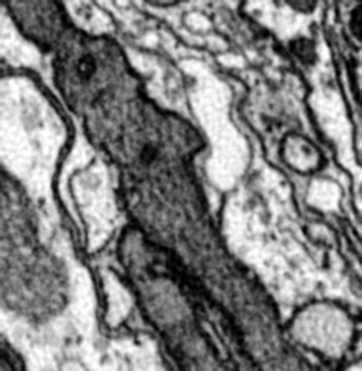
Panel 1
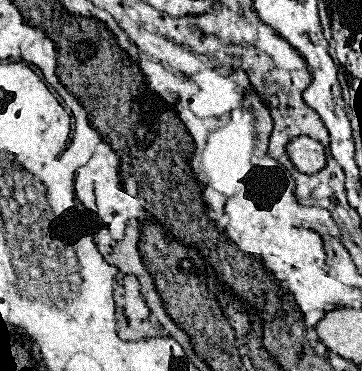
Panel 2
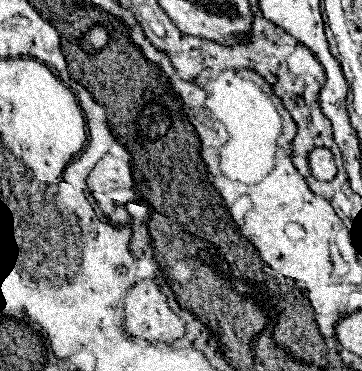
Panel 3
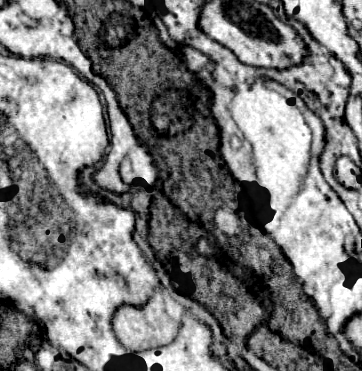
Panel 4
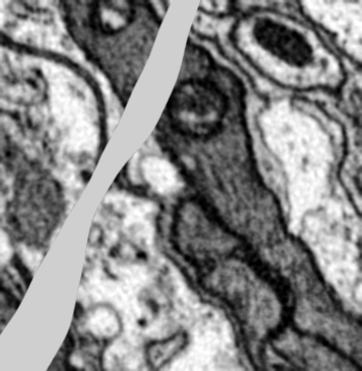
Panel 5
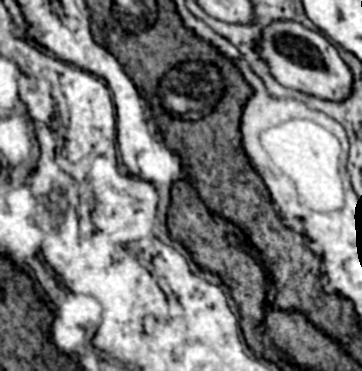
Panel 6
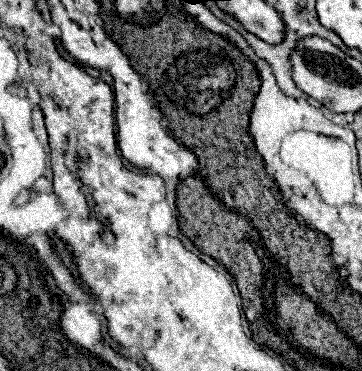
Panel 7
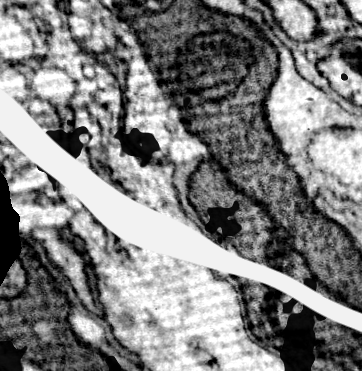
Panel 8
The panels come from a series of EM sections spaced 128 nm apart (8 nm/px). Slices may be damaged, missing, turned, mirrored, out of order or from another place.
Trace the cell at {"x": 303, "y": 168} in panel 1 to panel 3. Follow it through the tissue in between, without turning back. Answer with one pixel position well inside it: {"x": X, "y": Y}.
{"x": 323, "y": 165}

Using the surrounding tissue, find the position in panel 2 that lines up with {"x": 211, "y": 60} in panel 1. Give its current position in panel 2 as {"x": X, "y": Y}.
{"x": 200, "y": 56}

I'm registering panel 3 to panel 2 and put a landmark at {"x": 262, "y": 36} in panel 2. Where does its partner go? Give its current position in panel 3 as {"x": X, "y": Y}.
{"x": 262, "y": 37}

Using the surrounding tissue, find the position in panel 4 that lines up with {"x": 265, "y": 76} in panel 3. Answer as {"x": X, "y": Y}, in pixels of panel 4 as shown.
{"x": 276, "y": 79}

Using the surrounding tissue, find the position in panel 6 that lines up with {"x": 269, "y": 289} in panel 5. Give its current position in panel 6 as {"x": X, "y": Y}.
{"x": 251, "y": 280}

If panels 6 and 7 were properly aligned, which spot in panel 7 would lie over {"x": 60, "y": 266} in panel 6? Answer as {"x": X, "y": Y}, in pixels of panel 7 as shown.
{"x": 60, "y": 266}

